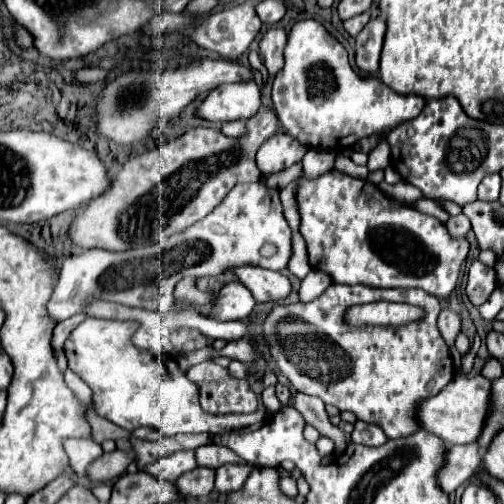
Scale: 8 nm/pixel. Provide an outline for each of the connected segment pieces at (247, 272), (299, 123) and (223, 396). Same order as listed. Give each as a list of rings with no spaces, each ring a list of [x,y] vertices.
[[[244,265],[234,271],[240,283],[244,283],[252,291],[252,295],[256,297],[256,303],[276,303],[286,299],[292,291],[288,277],[282,273],[254,267],[254,265]]]
[[[300,19],[294,23],[288,35],[288,45],[284,55],[286,55],[286,65],[280,71],[280,77],[276,75],[272,85],[272,101],[284,129],[306,147],[320,147],[330,151],[338,151],[342,145],[348,145],[348,143],[350,147],[354,147],[360,139],[376,135],[378,143],[368,155],[368,169],[376,171],[376,169],[388,167],[390,145],[386,141],[386,135],[390,133],[390,129],[396,129],[404,121],[418,117],[426,101],[418,95],[400,95],[392,91],[390,87],[386,87],[378,77],[356,73],[348,63],[346,49],[314,19]]]
[[[212,359],[192,367],[186,375],[198,385],[201,407],[208,413],[252,413],[258,407],[248,379],[230,377],[228,369],[216,365]]]

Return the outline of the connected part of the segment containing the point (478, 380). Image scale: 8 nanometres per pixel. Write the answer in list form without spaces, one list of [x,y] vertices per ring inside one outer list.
[[[456,375],[438,395],[424,399],[420,403],[418,419],[422,423],[422,429],[434,433],[446,445],[476,443],[490,413],[490,399],[492,399],[490,391],[492,391],[492,381],[482,375],[480,377]]]

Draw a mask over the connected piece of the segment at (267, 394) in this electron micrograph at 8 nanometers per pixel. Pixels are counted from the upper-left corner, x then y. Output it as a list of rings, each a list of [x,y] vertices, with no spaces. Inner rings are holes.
[[[272,385],[272,387],[266,387],[264,389],[264,393],[262,393],[262,399],[264,399],[264,405],[266,405],[266,409],[268,411],[272,411],[272,413],[276,413],[278,409],[280,409],[280,403],[278,403],[278,397],[276,397],[276,387]]]

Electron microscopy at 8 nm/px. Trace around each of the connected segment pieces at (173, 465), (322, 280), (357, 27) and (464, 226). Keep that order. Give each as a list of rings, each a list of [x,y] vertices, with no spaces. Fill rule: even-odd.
[[[176,451],[152,465],[146,465],[144,469],[162,481],[174,483],[180,475],[184,475],[196,467],[198,467],[198,463],[194,459],[194,451]]]
[[[312,269],[300,283],[300,289],[298,289],[298,295],[300,295],[300,301],[302,303],[310,303],[314,297],[322,295],[326,291],[326,287],[330,287],[330,277],[322,271],[316,271]]]
[[[362,13],[362,15],[358,15],[358,17],[352,17],[352,19],[348,19],[348,21],[344,21],[344,29],[352,35],[352,37],[356,37],[362,29],[364,29],[364,25],[370,21],[370,13]]]
[[[460,213],[456,217],[450,217],[448,223],[446,223],[446,227],[448,227],[448,231],[450,231],[452,237],[464,237],[472,229],[470,227],[470,219],[466,219],[464,213]]]

